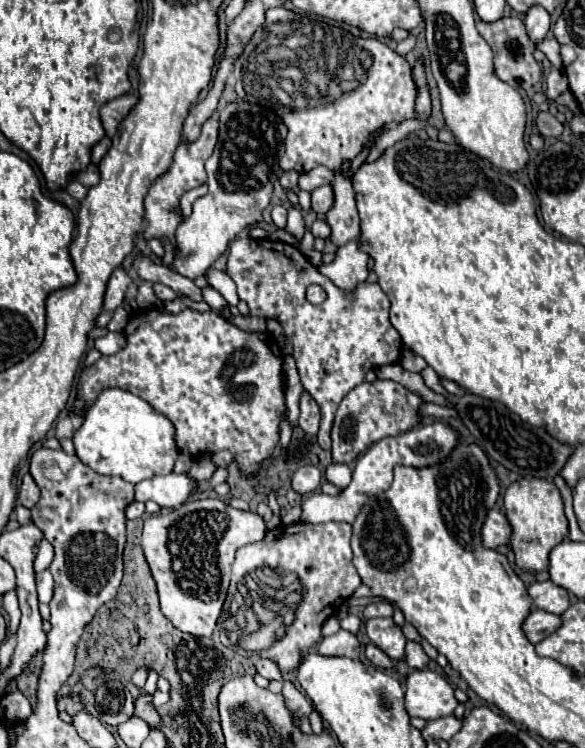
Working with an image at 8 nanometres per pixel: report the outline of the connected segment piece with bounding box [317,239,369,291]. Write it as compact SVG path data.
M357 239L339 247L335 259L329 265L321 265L317 269L325 277L329 277L337 287L349 291L357 283L363 283L367 279L367 261L369 255L359 249L359 239Z

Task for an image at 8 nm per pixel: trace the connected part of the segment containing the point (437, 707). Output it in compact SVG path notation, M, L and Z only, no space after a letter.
M413 671L405 685L405 711L409 717L433 721L455 711L457 699L451 685L435 671Z

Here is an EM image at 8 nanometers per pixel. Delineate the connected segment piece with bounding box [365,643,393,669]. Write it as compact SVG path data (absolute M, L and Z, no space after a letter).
M369 643L369 645L365 647L365 657L367 657L373 665L377 665L377 667L381 667L381 669L391 669L391 667L393 667L393 661L391 661L379 647L375 647L373 643Z

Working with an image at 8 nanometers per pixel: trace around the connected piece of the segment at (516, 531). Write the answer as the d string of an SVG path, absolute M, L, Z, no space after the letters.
M519 479L505 491L505 515L511 525L511 549L515 563L525 571L543 571L549 567L549 551L559 545L569 529L563 513L563 499L553 481Z

